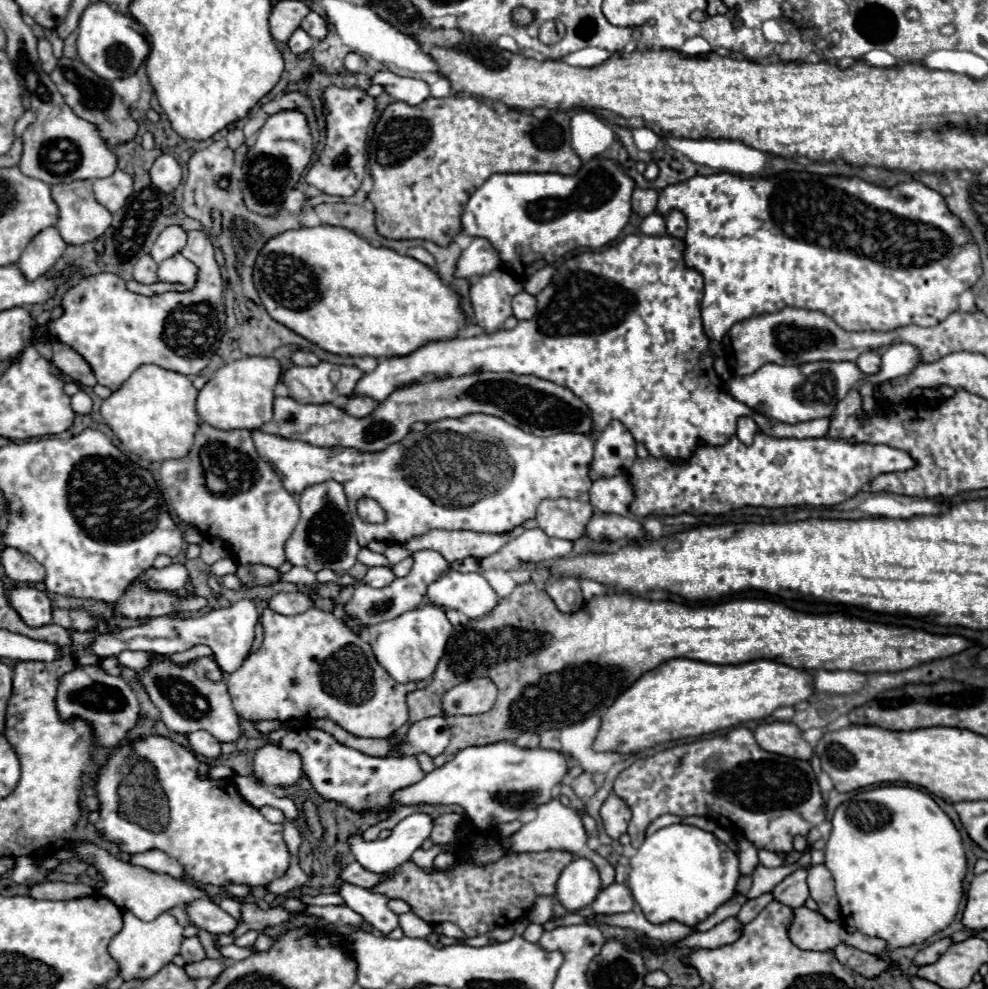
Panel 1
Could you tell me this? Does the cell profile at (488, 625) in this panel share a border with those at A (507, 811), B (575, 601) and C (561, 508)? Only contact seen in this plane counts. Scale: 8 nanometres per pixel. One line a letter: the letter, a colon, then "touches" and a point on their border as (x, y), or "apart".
A: touches (472, 746)
B: touches (557, 606)
C: apart

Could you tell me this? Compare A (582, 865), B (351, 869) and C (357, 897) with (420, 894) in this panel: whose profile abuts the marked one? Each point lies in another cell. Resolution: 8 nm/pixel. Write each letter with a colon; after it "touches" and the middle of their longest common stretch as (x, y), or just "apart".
A: touches (560, 874)
B: touches (377, 883)
C: touches (379, 893)

